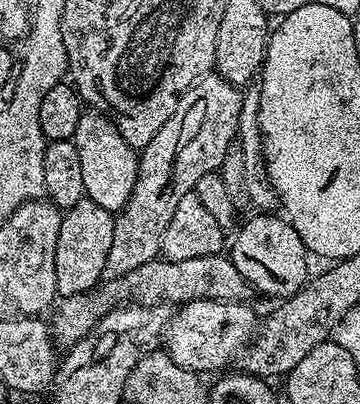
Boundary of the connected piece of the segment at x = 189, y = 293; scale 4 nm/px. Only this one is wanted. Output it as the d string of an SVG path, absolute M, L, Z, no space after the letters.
M227 254L211 255L210 257L190 257L190 261L182 261L181 263L170 263L163 257L157 257L146 265L138 265L138 269L134 269L129 275L124 275L121 279L113 279L104 281L95 289L85 292L84 295L70 295L59 300L58 306L55 308L56 316L50 319L50 330L54 336L55 342L61 348L67 349L75 345L78 341L82 341L82 337L86 337L96 328L98 321L106 312L112 310L113 307L119 307L131 297L135 291L140 291L139 302L144 305L175 305L189 303L195 299L221 299L222 301L230 301L231 303L239 303L247 300L250 295L248 282L242 277L242 273L238 273L238 269L234 269L231 258Z

